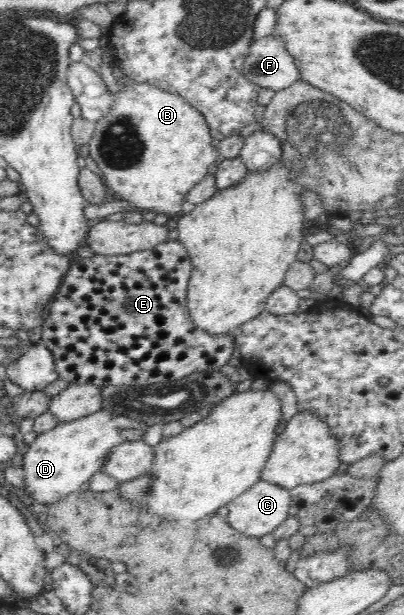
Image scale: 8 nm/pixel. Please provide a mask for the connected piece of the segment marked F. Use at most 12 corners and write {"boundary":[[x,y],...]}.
{"boundary":[[256,39],[242,68],[276,93],[301,80],[286,43]]}

